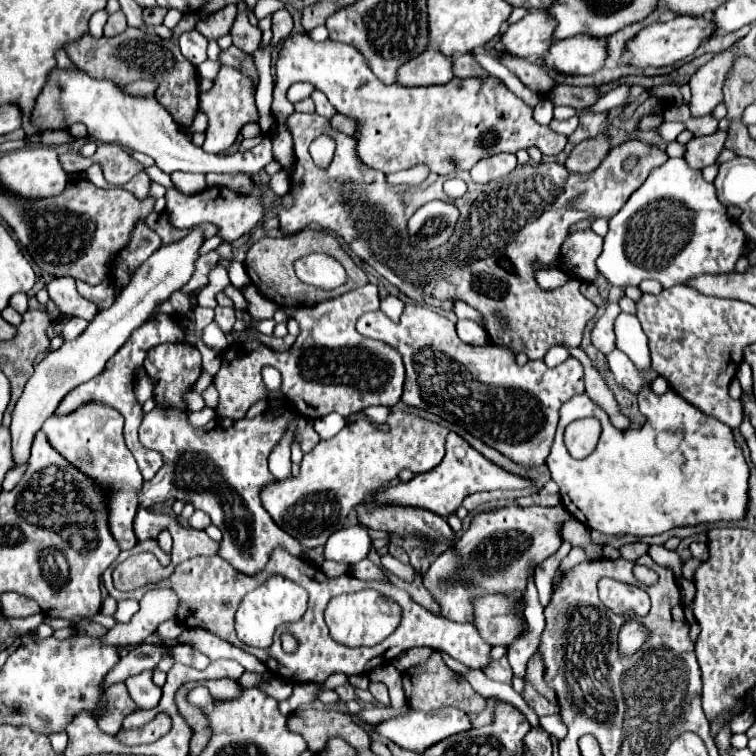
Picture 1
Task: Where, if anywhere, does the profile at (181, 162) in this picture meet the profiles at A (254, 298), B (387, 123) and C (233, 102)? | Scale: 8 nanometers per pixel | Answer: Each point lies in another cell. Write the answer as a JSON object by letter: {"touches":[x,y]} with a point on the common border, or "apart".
{"A":"apart","B":{"touches":[272,147]},"C":{"touches":[210,152]}}

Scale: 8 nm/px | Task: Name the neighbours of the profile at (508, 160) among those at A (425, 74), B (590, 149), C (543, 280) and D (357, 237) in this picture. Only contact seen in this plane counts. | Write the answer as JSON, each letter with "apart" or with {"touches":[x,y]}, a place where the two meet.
{"A":"apart","B":"apart","C":"apart","D":{"touches":[490,180]}}

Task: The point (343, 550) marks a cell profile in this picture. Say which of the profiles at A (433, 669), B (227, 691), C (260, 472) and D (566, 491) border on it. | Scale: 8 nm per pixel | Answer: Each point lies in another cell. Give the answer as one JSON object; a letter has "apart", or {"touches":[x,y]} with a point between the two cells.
{"A":"apart","B":"apart","C":"apart","D":"apart"}

